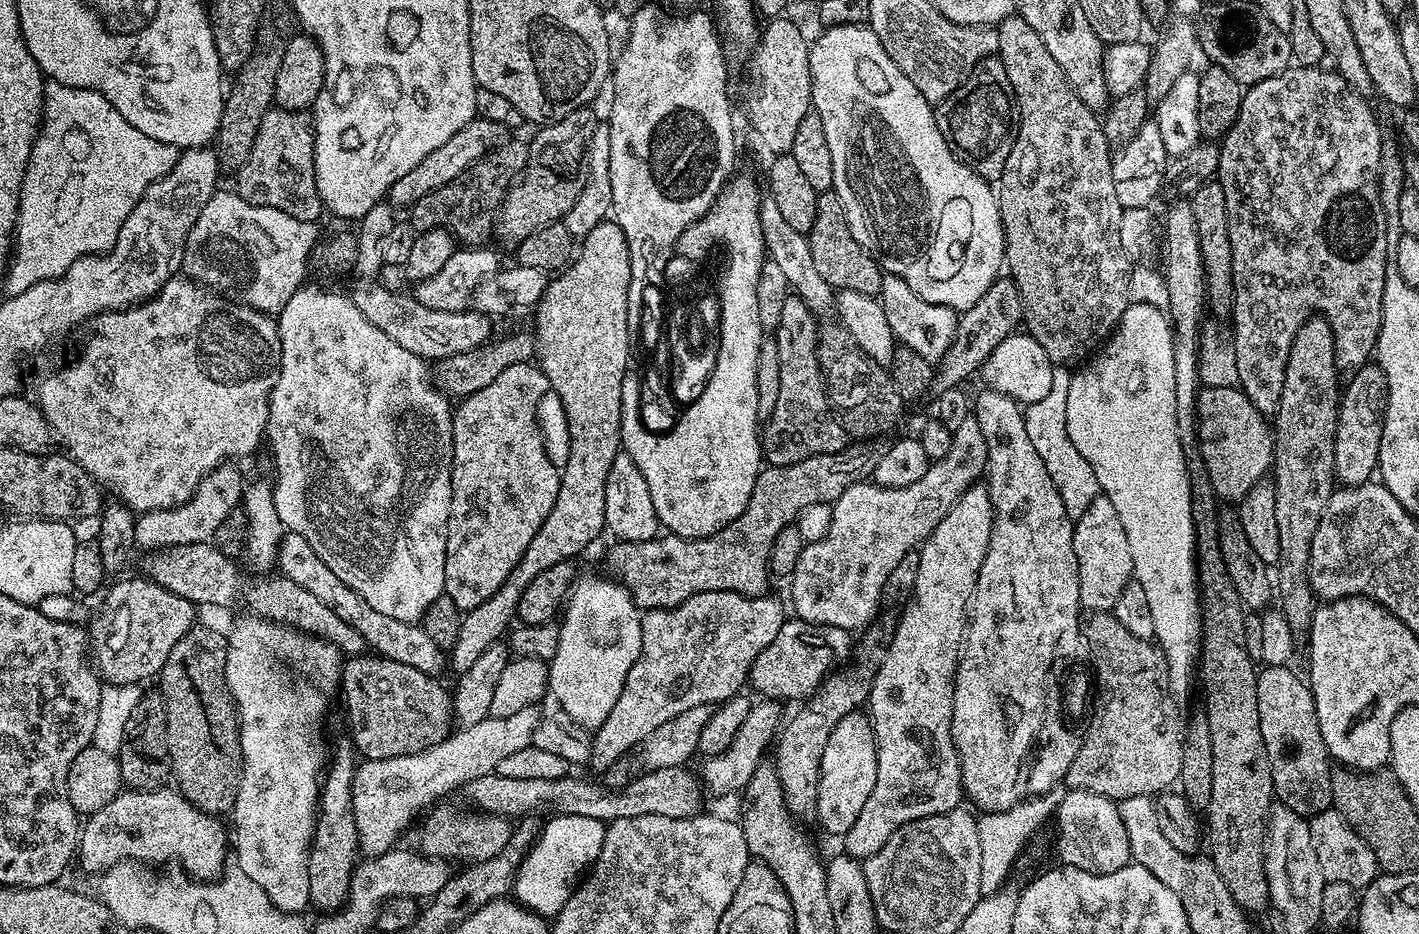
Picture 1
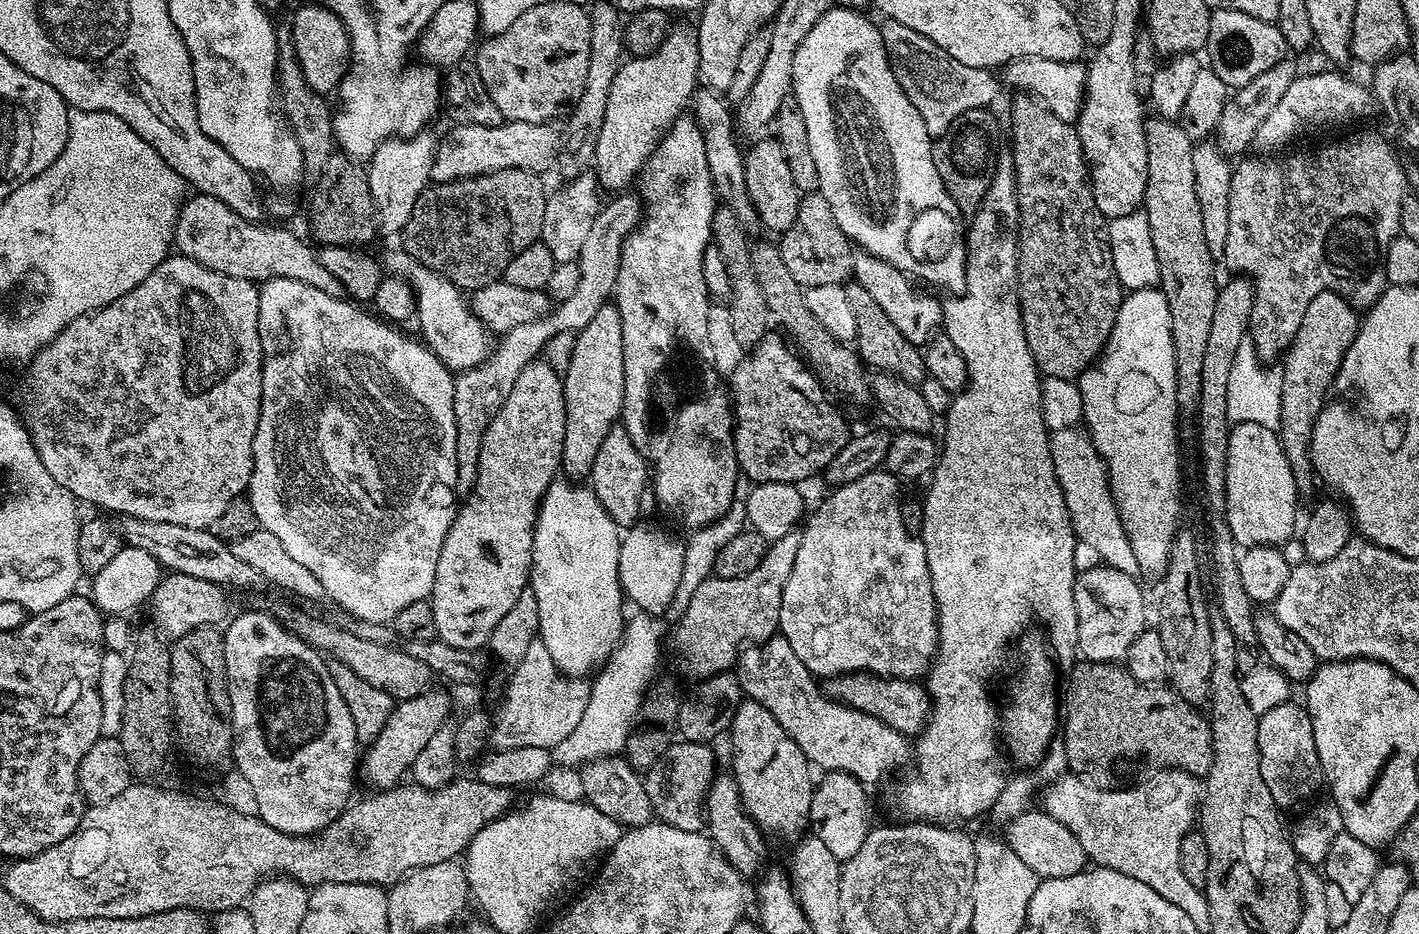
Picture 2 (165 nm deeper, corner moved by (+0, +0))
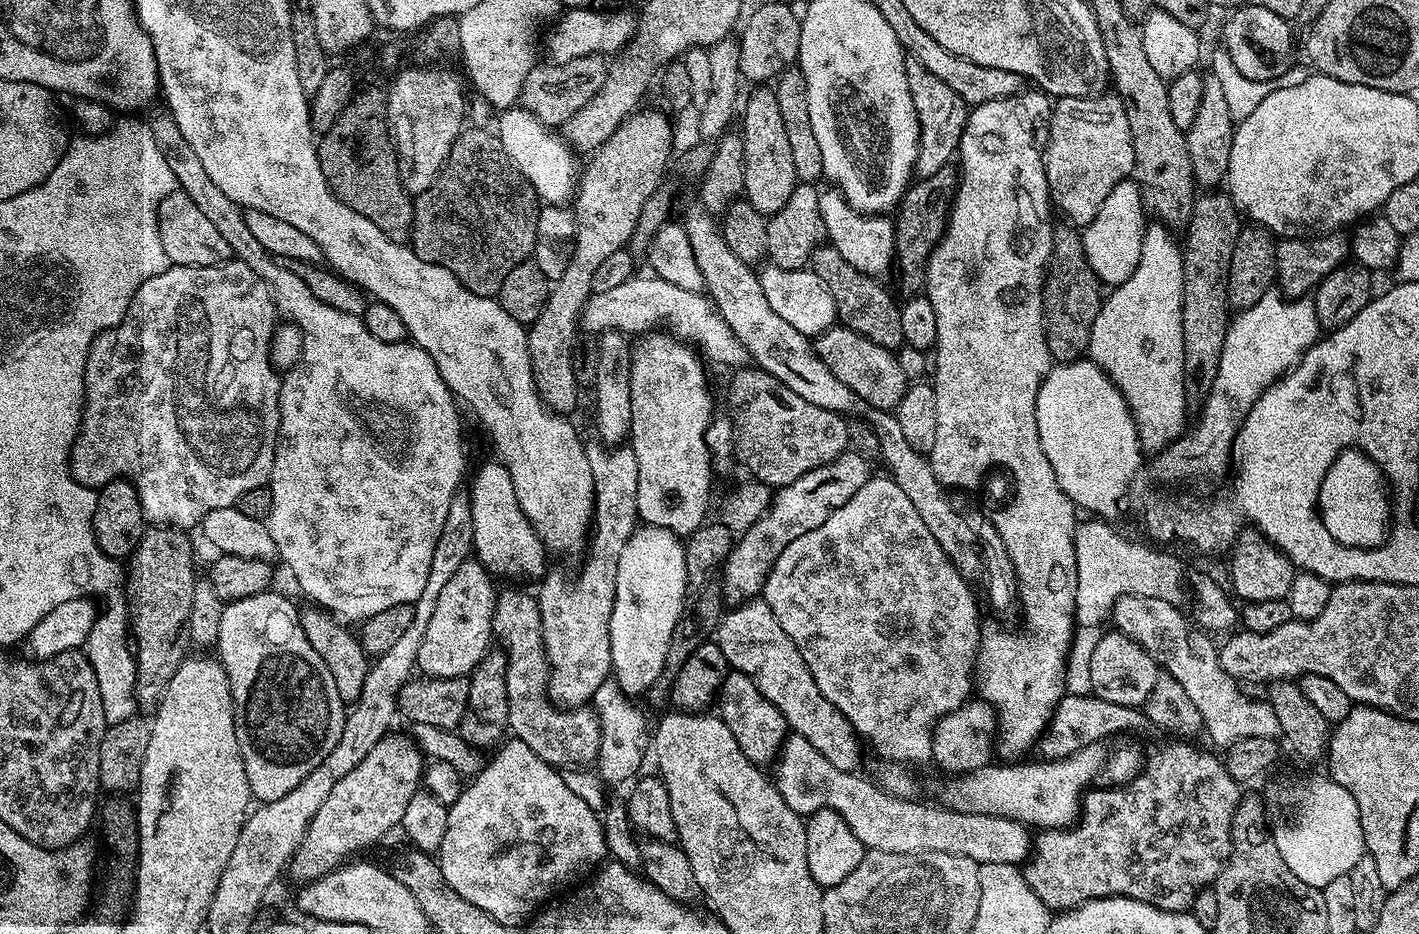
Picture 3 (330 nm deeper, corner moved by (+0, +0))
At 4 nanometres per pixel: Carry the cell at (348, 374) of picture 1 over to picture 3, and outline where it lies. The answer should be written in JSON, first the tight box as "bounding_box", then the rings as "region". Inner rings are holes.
{"bounding_box":[146,106,464,622],"region":[[[160,106],[152,117],[147,117],[146,122],[150,126],[150,134],[154,134],[154,142],[158,142],[162,154],[166,157],[166,162],[170,165],[170,170],[174,173],[179,191],[186,193],[194,201],[194,205],[198,206],[198,210],[202,210],[202,214],[206,214],[206,218],[221,232],[222,238],[230,242],[233,257],[246,266],[250,266],[250,270],[254,270],[258,278],[267,282],[268,288],[276,297],[277,307],[283,319],[285,316],[286,319],[293,320],[300,327],[301,334],[304,335],[304,345],[300,348],[300,361],[288,372],[285,371],[280,381],[280,433],[276,435],[276,453],[269,476],[271,514],[268,515],[266,521],[270,536],[274,540],[277,557],[288,566],[301,590],[314,599],[311,601],[333,614],[339,614],[341,619],[363,622],[373,617],[374,614],[378,614],[379,611],[388,610],[392,606],[413,605],[426,587],[434,548],[438,543],[439,535],[442,534],[442,526],[446,522],[451,500],[461,487],[459,486],[460,479],[464,476],[464,436],[460,433],[460,416],[456,413],[458,404],[452,391],[446,386],[434,358],[430,358],[428,351],[419,348],[417,344],[411,342],[391,344],[382,342],[382,338],[374,338],[374,334],[366,330],[361,317],[346,314],[334,305],[326,303],[325,300],[318,299],[309,288],[308,281],[303,275],[299,276],[298,273],[288,269],[291,267],[278,263],[254,239],[254,234],[250,234],[250,229],[247,228],[244,221],[244,212],[230,198],[226,198],[226,194],[222,194],[222,190],[218,190],[218,185],[211,180],[210,174],[206,174],[202,162],[198,162],[198,154],[194,154],[190,142],[182,138],[182,130],[178,130],[172,113],[168,111],[167,107]]]}

